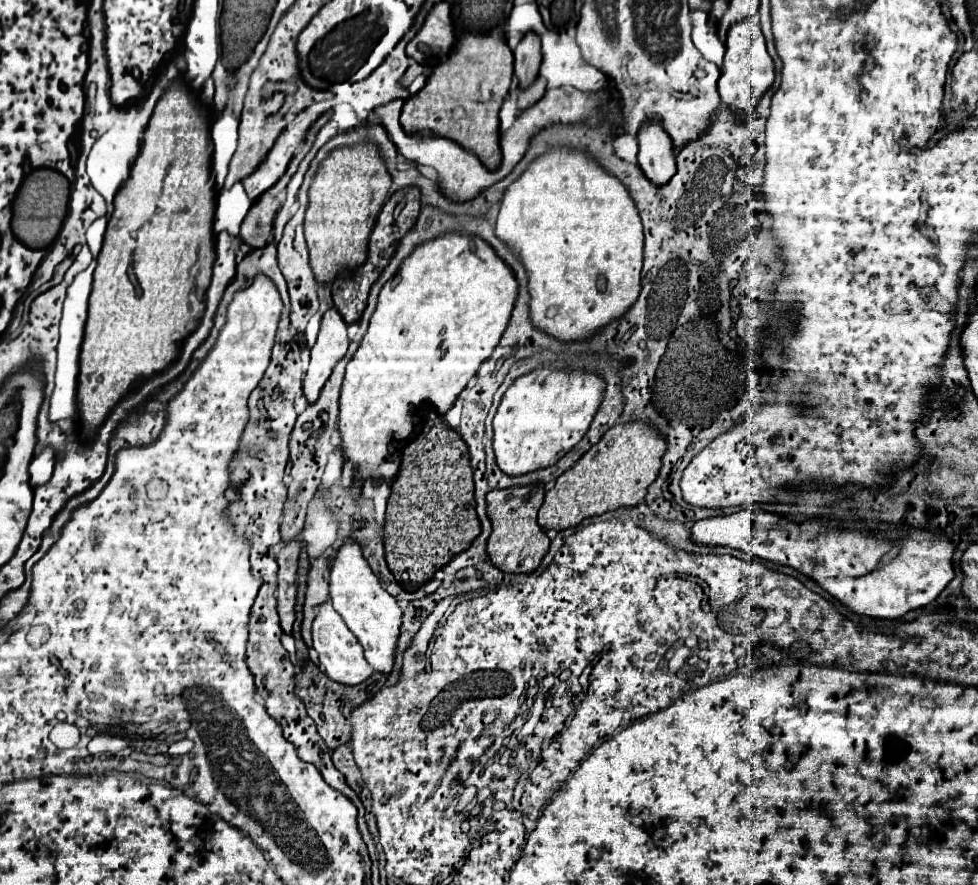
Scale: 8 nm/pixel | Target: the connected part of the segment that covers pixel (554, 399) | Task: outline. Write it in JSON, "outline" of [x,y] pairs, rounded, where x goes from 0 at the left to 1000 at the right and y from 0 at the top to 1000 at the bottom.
{"outline":[[[551,412],[549,417],[529,426],[525,435],[516,442],[510,462],[504,471],[504,507],[508,516],[508,525],[518,537],[535,537],[551,528],[567,525],[584,505],[588,505],[596,492],[600,489],[615,453],[619,446],[619,428],[604,417],[572,417],[563,412]]]}

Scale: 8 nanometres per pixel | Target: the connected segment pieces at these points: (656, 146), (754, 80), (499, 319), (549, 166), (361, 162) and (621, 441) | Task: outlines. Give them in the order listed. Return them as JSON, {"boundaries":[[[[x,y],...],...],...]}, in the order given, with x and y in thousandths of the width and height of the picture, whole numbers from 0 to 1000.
{"boundaries":[[[[657,139],[651,153],[653,162],[653,189],[672,209],[682,207],[690,198],[690,168],[682,148],[674,139]]],[[[776,17],[752,24],[743,37],[741,55],[743,58],[739,64],[739,82],[733,94],[737,114],[756,128],[768,128],[774,121],[780,105],[788,98],[790,87],[792,87],[790,85],[790,69],[782,55],[782,44],[778,37]]],[[[453,263],[426,277],[412,293],[408,306],[392,322],[377,372],[361,406],[355,410],[351,428],[347,453],[349,505],[353,519],[363,523],[365,541],[385,539],[400,544],[406,537],[412,498],[422,487],[422,462],[437,453],[451,469],[457,467],[480,428],[488,421],[490,412],[510,388],[514,374],[518,372],[518,360],[522,360],[529,333],[531,320],[527,308],[490,266]]],[[[561,166],[559,173],[545,180],[541,184],[541,189],[533,195],[533,200],[527,202],[516,214],[514,225],[512,225],[512,238],[510,238],[510,245],[506,252],[506,263],[510,266],[510,270],[520,275],[531,286],[539,308],[541,308],[543,363],[545,363],[545,367],[555,372],[557,376],[565,379],[567,383],[592,385],[592,383],[604,381],[610,372],[615,372],[621,365],[625,365],[627,360],[635,358],[649,342],[649,338],[655,329],[655,293],[657,293],[657,270],[660,268],[657,268],[657,254],[655,254],[655,247],[653,247],[653,241],[649,234],[649,227],[645,225],[641,211],[637,211],[637,207],[633,202],[623,198],[623,193],[617,193],[617,186],[608,184],[608,180],[604,180],[604,175],[600,175],[598,171],[584,168],[584,166]]],[[[383,162],[345,166],[328,182],[316,211],[316,234],[312,241],[312,270],[326,320],[338,320],[351,302],[363,304],[375,293],[375,272],[398,214],[400,198]]],[[[647,476],[627,480],[584,530],[572,537],[567,548],[557,557],[557,566],[551,575],[551,593],[555,598],[574,600],[592,593],[598,584],[655,568],[662,550],[676,530],[680,510],[682,496],[674,492],[674,485],[668,478]]]]}

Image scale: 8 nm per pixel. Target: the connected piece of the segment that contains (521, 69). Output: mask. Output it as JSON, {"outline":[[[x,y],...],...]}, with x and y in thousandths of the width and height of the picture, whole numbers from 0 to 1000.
{"outline":[[[541,35],[539,40],[535,40],[525,62],[527,62],[527,85],[531,87],[531,96],[539,98],[551,82],[553,40],[549,35]]]}

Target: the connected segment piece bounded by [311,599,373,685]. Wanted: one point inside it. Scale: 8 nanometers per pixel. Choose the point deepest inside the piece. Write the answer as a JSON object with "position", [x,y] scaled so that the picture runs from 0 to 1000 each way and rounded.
{"position":[349,741]}

